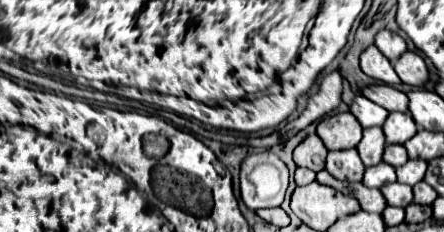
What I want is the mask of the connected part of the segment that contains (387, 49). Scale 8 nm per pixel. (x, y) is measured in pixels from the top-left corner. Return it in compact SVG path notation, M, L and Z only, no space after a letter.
M379 30L377 36L375 36L375 46L377 46L391 62L395 62L395 60L407 50L405 40L403 40L399 34L391 32L391 30Z

